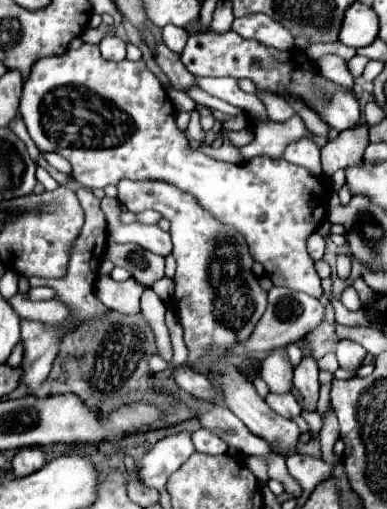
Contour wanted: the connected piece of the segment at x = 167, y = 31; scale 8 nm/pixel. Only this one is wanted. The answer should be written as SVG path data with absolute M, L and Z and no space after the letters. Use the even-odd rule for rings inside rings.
M165 25L162 28L163 43L171 49L171 51L180 54L187 43L187 31L183 27L175 27L175 25Z

